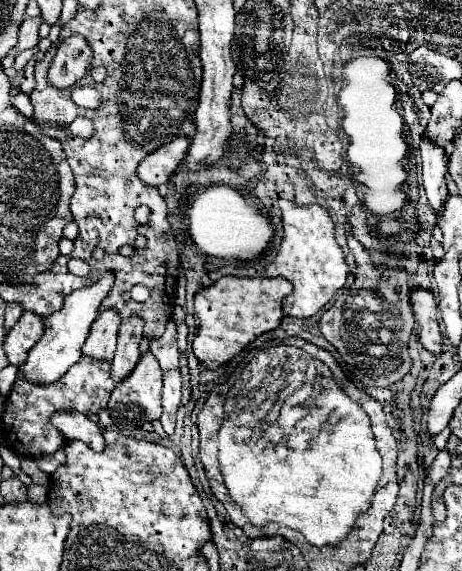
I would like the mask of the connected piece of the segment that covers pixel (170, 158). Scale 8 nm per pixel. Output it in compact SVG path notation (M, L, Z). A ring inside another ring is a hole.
M177 137L175 141L169 141L159 149L155 149L153 153L149 153L137 167L139 179L151 187L159 187L167 183L175 173L175 169L179 167L179 163L183 161L187 147L189 147L189 139Z

